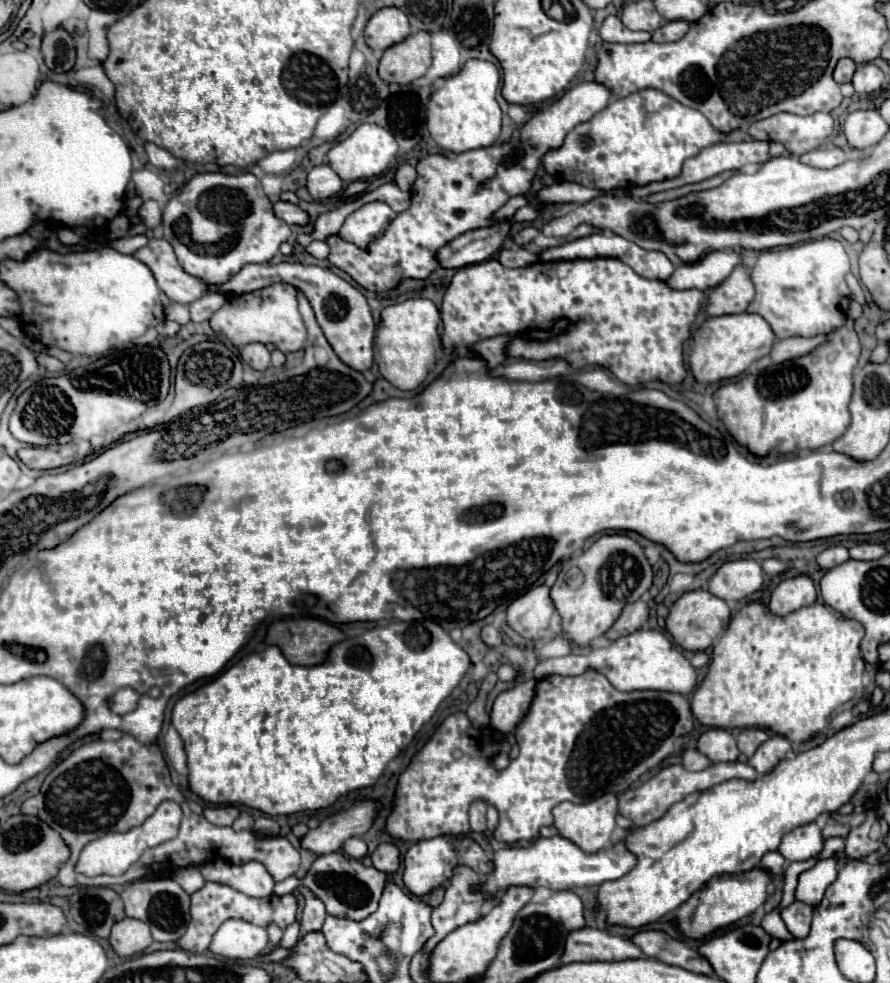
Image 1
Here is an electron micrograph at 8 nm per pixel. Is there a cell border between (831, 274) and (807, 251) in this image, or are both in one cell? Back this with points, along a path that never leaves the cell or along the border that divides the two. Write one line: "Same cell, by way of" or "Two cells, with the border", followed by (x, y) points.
Same cell, by way of (822, 259)

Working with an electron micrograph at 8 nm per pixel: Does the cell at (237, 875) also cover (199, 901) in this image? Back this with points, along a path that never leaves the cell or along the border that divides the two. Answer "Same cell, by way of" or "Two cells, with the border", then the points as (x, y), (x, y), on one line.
Two cells, with the border (207, 881), (225, 884), (252, 898), (267, 898), (274, 894)

